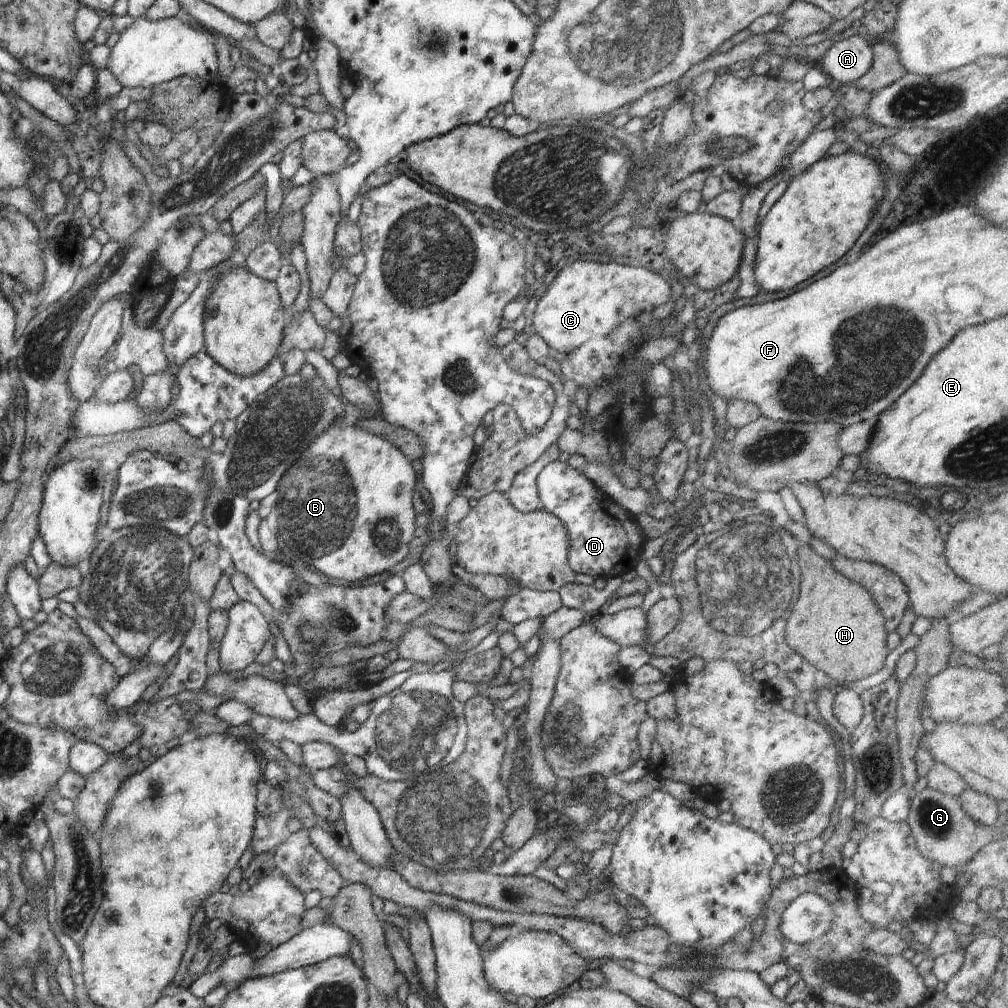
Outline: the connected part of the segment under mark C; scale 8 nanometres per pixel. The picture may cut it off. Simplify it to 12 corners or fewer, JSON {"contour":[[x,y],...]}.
{"contour":[[575,259],[529,320],[566,355],[672,296],[635,263]]}

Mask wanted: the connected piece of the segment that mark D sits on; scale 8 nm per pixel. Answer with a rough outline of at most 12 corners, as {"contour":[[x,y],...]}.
{"contour":[[556,460],[536,486],[575,573],[636,568],[635,516]]}

